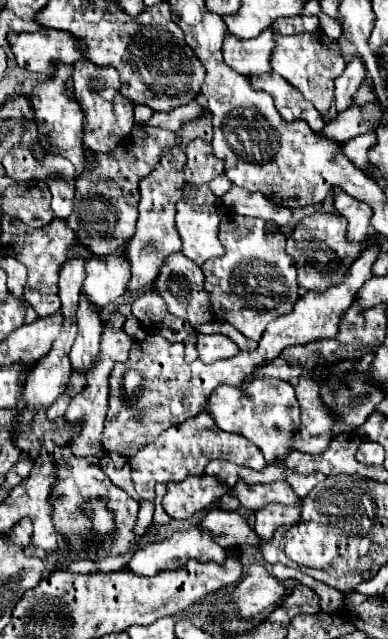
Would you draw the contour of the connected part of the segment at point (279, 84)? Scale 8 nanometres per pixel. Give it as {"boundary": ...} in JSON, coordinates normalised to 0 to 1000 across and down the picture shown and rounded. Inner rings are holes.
{"boundary":[[[696,114],[696,117],[670,117],[665,124],[649,124],[649,136],[655,139],[680,139],[691,142],[706,158],[711,158],[711,171],[737,183],[747,183],[742,189],[758,189],[758,186],[778,186],[789,189],[809,205],[830,205],[830,199],[840,196],[840,189],[830,186],[830,180],[814,174],[814,167],[789,158],[778,152],[778,146],[753,136],[737,124],[727,124],[722,117],[711,114]],[[830,192],[830,199],[820,202],[820,196]]]}

